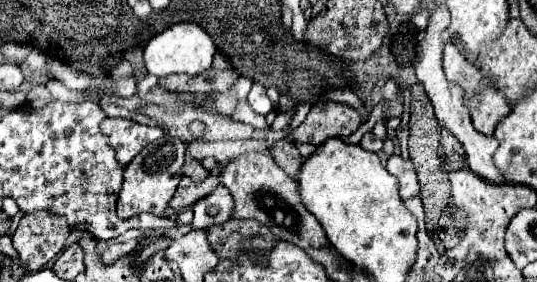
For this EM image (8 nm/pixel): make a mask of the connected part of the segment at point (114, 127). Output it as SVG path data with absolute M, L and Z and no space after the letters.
M105 119L101 131L109 137L111 147L115 147L117 161L121 165L127 165L151 141L163 137L163 129L129 119Z

